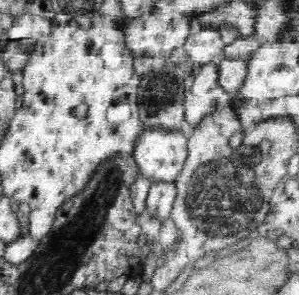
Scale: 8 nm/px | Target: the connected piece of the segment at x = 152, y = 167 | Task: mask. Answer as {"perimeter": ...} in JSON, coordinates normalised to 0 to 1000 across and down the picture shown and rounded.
{"perimeter":[[[485,434],[445,515],[468,593],[508,624],[582,624],[625,536],[625,481],[602,437],[555,444]]]}

